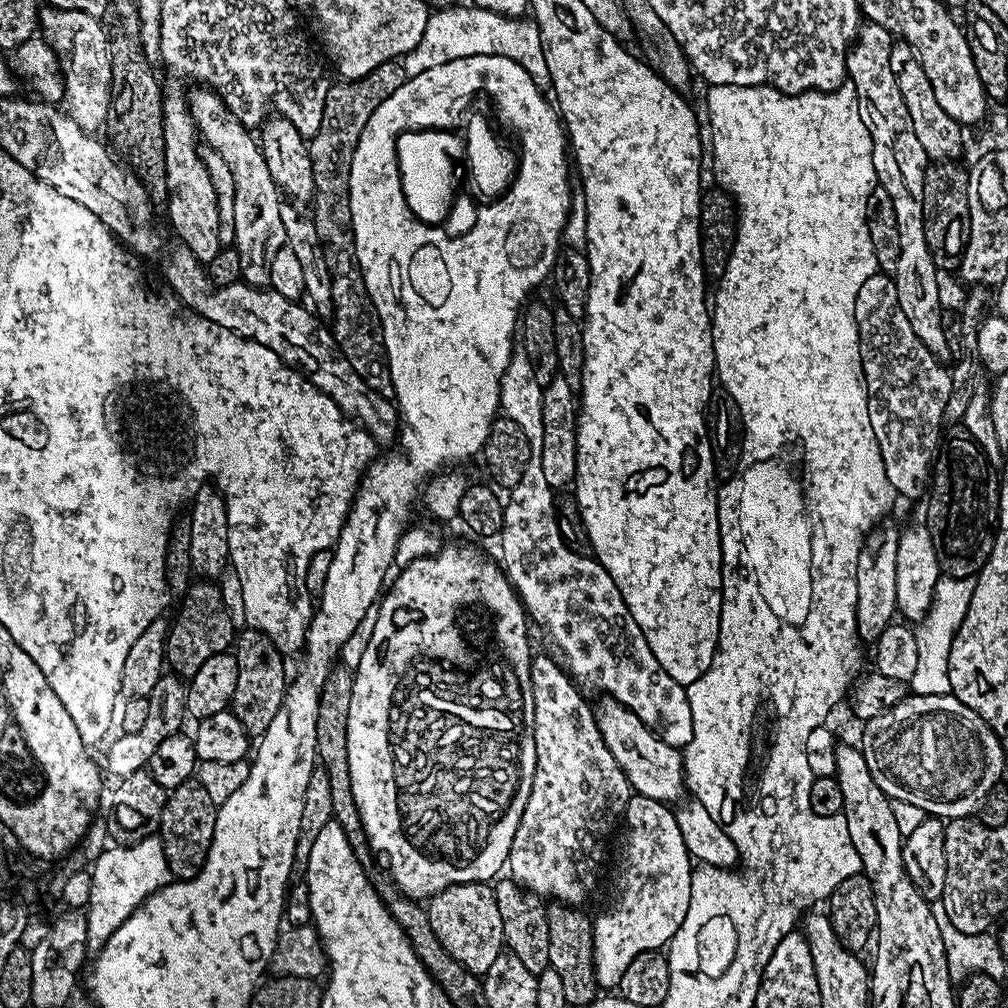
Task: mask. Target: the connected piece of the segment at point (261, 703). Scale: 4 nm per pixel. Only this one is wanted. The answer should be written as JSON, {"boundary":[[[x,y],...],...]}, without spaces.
{"boundary":[[[245,627],[235,637],[234,655],[238,662],[238,686],[234,686],[230,711],[236,715],[238,722],[242,722],[249,737],[259,738],[270,722],[274,722],[274,714],[278,714],[284,705],[284,694],[290,683],[289,677],[284,677],[286,658],[266,634],[249,627]]]}

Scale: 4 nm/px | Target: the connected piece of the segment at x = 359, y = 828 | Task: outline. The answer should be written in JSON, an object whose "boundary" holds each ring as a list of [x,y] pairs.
{"boundary":[[[343,666],[333,667],[324,684],[318,702],[318,738],[316,739],[316,758],[330,777],[330,795],[332,799],[332,819],[342,826],[342,834],[346,834],[346,842],[350,842],[350,850],[365,868],[371,869],[374,853],[368,842],[368,831],[362,826],[362,814],[358,810],[358,802],[354,802],[354,790],[350,786],[350,758],[346,746],[348,719],[350,718],[350,694],[354,676]]]}

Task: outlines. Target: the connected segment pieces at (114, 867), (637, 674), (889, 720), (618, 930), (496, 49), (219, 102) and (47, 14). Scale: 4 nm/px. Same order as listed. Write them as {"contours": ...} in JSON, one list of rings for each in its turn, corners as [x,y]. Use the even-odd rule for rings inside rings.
{"contours":[[[[159,835],[147,836],[137,844],[111,847],[106,849],[97,858],[96,865],[91,865],[90,868],[92,885],[86,913],[88,944],[92,946],[103,946],[110,934],[114,934],[114,930],[118,930],[118,926],[122,926],[122,922],[130,918],[134,909],[140,907],[148,896],[153,896],[170,880],[166,854]]],[[[523,350],[513,351],[510,362],[506,366],[506,374],[502,374],[500,383],[500,407],[503,415],[510,422],[516,423],[526,434],[530,442],[530,462],[526,466],[526,474],[522,474],[522,482],[507,493],[504,505],[504,524],[500,527],[498,543],[500,543],[499,563],[504,575],[516,589],[524,611],[531,623],[544,628],[552,644],[564,655],[563,663],[566,671],[581,689],[593,688],[596,692],[604,692],[605,697],[622,702],[623,705],[638,716],[649,729],[660,736],[667,745],[683,749],[693,737],[693,715],[690,713],[688,691],[685,685],[674,682],[661,663],[650,650],[645,635],[634,622],[618,586],[614,586],[614,578],[606,574],[603,566],[592,556],[583,556],[566,546],[556,521],[556,501],[553,489],[549,488],[542,474],[542,394],[543,387],[534,378],[534,366],[530,366],[530,358],[526,358]]],[[[908,694],[904,700],[878,714],[877,717],[863,721],[862,728],[864,728],[864,733],[860,736],[858,747],[860,753],[866,758],[866,766],[870,766],[870,778],[874,778],[874,782],[878,782],[878,786],[886,793],[889,800],[893,802],[901,800],[902,803],[909,804],[912,808],[917,808],[920,814],[927,814],[929,817],[939,818],[945,822],[971,817],[979,809],[980,805],[983,804],[986,794],[990,794],[992,789],[1001,783],[1000,775],[1004,772],[1006,749],[1004,749],[1002,742],[994,734],[994,730],[990,725],[977,712],[970,710],[970,706],[958,702],[958,698],[954,695],[918,696]]],[[[633,795],[624,808],[623,823],[628,823],[628,856],[636,865],[624,876],[624,889],[620,892],[620,901],[616,908],[604,912],[592,920],[592,941],[594,942],[594,974],[601,989],[619,989],[622,974],[626,966],[643,952],[655,952],[663,949],[674,938],[682,918],[690,910],[690,882],[694,861],[682,842],[682,830],[678,830],[676,813],[661,800]]],[[[449,6],[433,11],[426,22],[426,30],[422,30],[422,39],[418,41],[418,46],[414,46],[414,50],[410,50],[402,57],[402,63],[406,74],[410,77],[422,74],[422,70],[430,70],[433,66],[442,66],[442,62],[454,62],[454,58],[470,58],[478,54],[494,54],[502,58],[510,58],[525,68],[537,82],[548,80],[544,43],[536,21],[524,16],[503,16],[475,6],[468,6],[468,8]]],[[[206,86],[195,87],[196,90],[187,95],[188,109],[192,116],[193,123],[197,128],[199,137],[222,156],[222,159],[229,165],[235,182],[235,202],[234,202],[234,226],[235,240],[234,247],[239,252],[241,279],[252,286],[267,287],[270,281],[270,254],[277,248],[287,245],[284,222],[282,222],[282,194],[273,180],[273,175],[267,169],[266,158],[260,149],[259,141],[241,121],[237,118],[233,109],[228,107],[217,93]]],[[[41,7],[39,31],[48,44],[63,61],[62,71],[64,79],[63,105],[68,116],[91,134],[97,133],[107,123],[109,106],[112,100],[113,84],[113,52],[109,31],[103,28],[103,21],[85,11],[66,10],[53,7]]]]}

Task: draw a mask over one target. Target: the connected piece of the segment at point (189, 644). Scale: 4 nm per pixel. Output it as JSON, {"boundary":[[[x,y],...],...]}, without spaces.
{"boundary":[[[212,582],[196,583],[183,593],[181,600],[184,601],[180,604],[180,613],[177,614],[176,621],[171,621],[168,630],[166,664],[181,678],[190,678],[198,674],[198,666],[202,666],[206,658],[214,658],[214,654],[229,651],[234,640],[230,614],[226,614],[226,606],[222,602],[219,587]]]}

